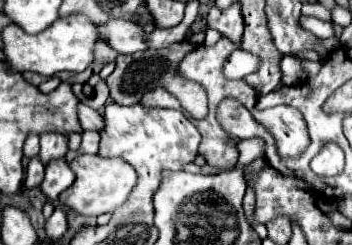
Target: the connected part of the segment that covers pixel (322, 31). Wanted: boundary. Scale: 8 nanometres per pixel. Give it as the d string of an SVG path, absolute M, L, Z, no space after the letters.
M302 16L300 24L302 24L302 28L310 30L318 38L334 38L334 24L332 24L332 20L324 22L324 20L318 20L318 18L306 18L306 16Z

